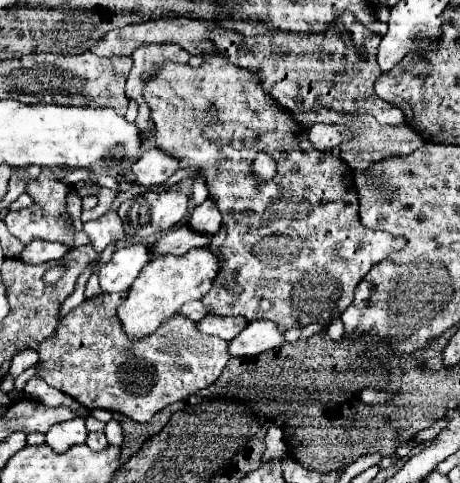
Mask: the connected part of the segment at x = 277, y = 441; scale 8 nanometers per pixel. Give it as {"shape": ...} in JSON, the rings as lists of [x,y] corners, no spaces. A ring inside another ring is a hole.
{"shape":[[[269,428],[267,436],[265,436],[265,444],[267,444],[267,450],[261,458],[261,464],[267,464],[275,458],[283,458],[285,456],[285,442],[283,442],[283,432],[281,428]]]}

